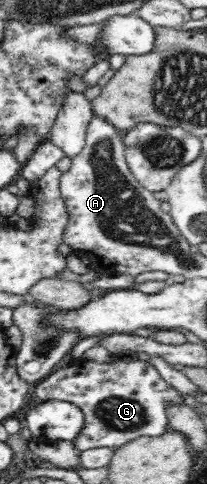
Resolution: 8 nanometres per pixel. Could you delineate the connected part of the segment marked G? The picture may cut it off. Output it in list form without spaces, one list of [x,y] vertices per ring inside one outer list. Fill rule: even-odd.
[[[116,358],[116,361],[108,363],[98,363],[82,359],[80,361],[65,361],[56,371],[48,375],[44,380],[37,382],[34,387],[33,396],[42,401],[58,400],[66,401],[77,405],[84,414],[84,425],[78,436],[73,440],[74,448],[78,452],[84,452],[92,448],[110,447],[118,448],[129,443],[133,439],[147,436],[156,437],[168,430],[167,423],[167,403],[182,402],[176,389],[166,383],[156,371],[141,361],[127,361]]]

